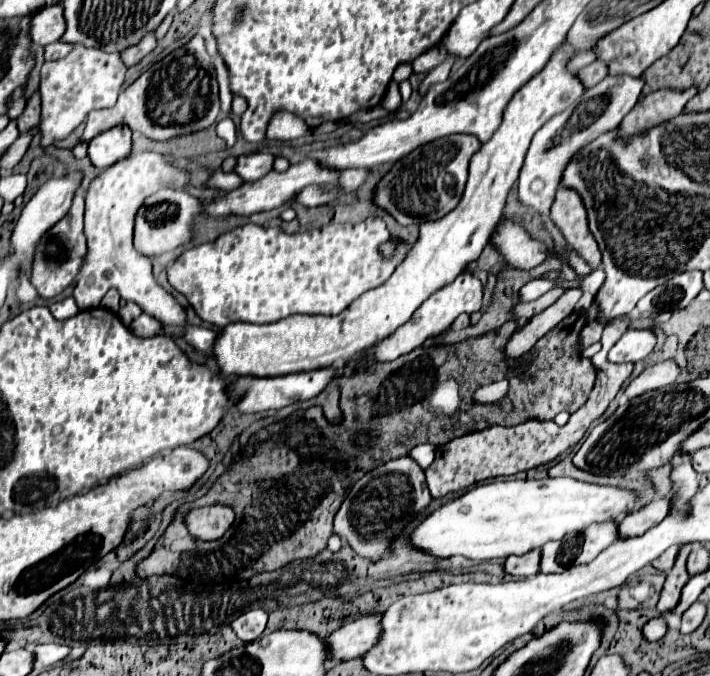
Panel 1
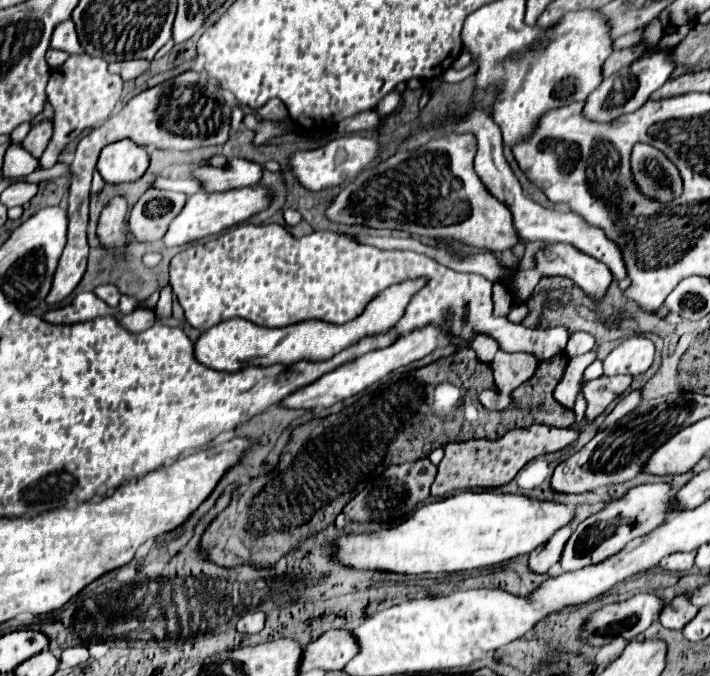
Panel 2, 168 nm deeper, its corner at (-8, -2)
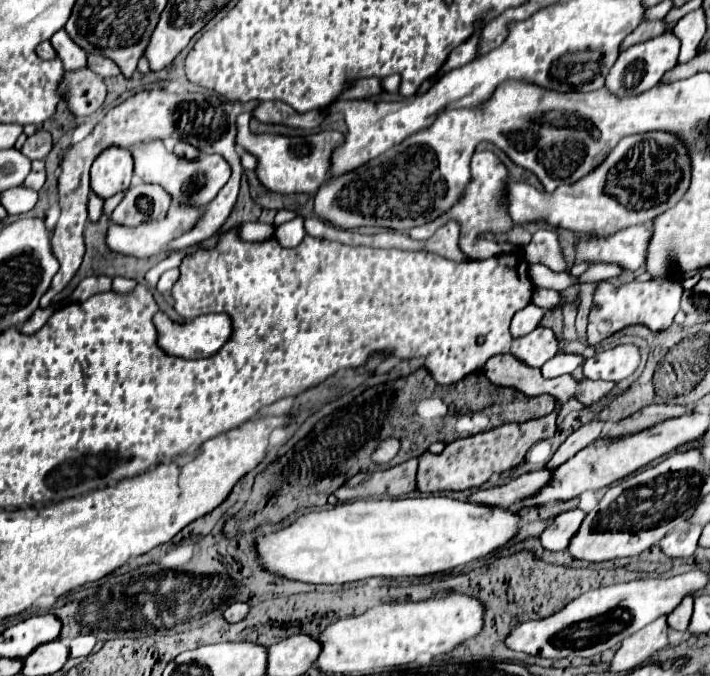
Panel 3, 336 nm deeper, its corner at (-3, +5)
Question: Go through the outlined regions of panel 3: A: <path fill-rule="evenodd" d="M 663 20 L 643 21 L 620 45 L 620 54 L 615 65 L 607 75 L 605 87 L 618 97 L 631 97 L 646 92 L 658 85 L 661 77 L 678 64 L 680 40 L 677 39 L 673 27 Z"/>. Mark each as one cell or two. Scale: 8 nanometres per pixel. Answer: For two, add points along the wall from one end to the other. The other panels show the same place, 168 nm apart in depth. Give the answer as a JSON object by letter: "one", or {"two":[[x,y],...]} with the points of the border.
{"A":{"two":[[671,31],[664,31],[649,39],[629,45],[620,51]]}}

